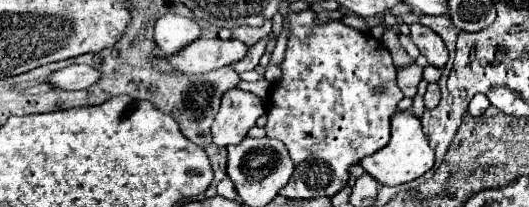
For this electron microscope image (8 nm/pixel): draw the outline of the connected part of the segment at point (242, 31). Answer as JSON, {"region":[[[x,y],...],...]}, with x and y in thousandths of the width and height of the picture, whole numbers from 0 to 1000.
{"region":[[[507,101],[499,130],[491,130],[491,140],[484,140],[484,130],[446,130],[446,140],[416,140],[416,159],[412,159],[412,179],[416,188],[450,188],[450,198],[457,198],[461,217],[480,217],[491,179],[499,179],[499,169],[507,169],[514,150],[514,111]]]}

